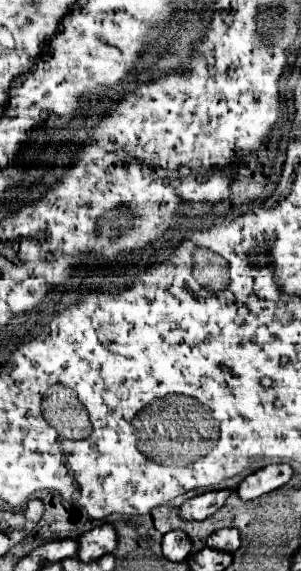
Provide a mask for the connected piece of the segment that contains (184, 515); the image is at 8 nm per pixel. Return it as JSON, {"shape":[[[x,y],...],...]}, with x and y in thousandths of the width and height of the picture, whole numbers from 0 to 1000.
{"shape":[[[711,858],[711,862],[678,862],[678,865],[658,865],[631,876],[618,876],[598,890],[591,890],[591,904],[605,911],[678,911],[691,904],[704,904],[738,883],[744,876],[757,872],[764,858]]]}

